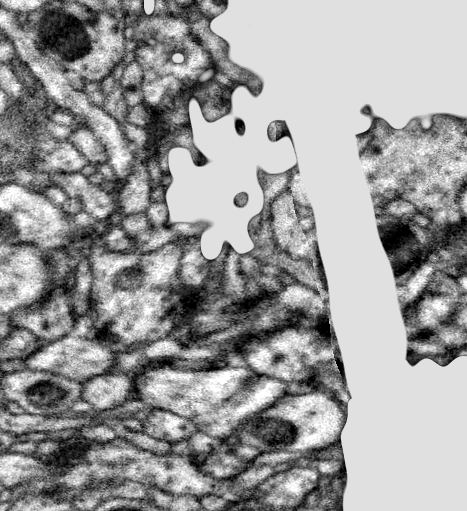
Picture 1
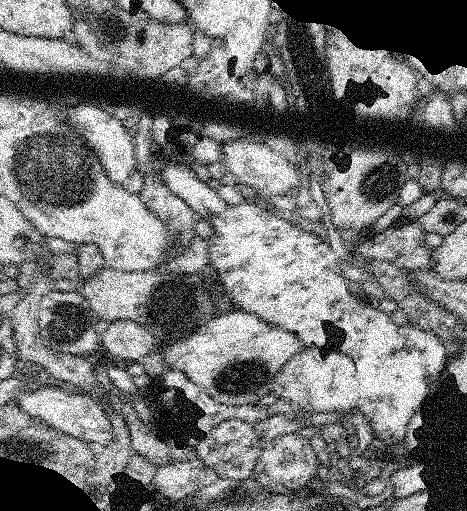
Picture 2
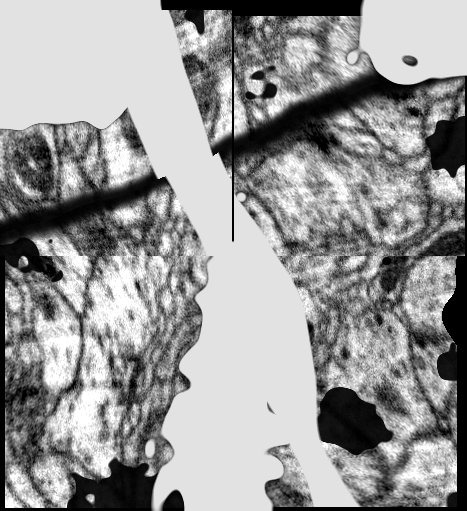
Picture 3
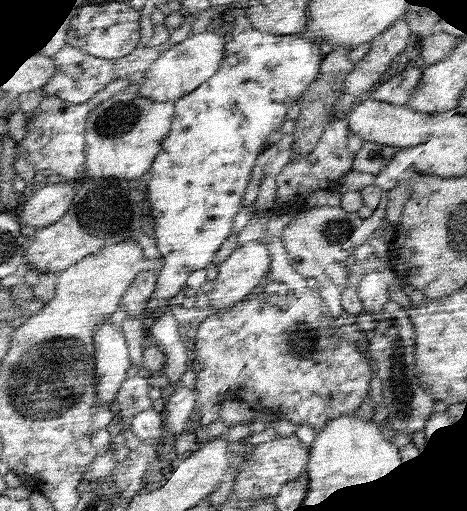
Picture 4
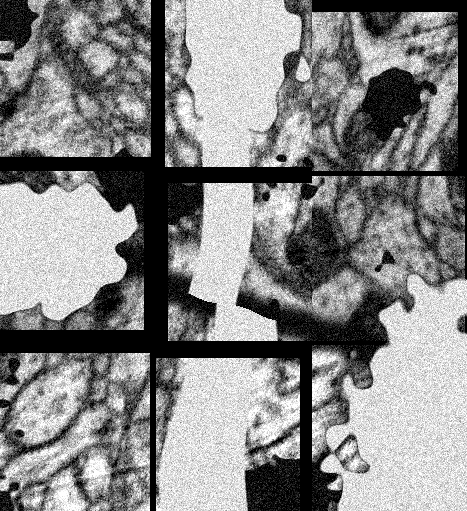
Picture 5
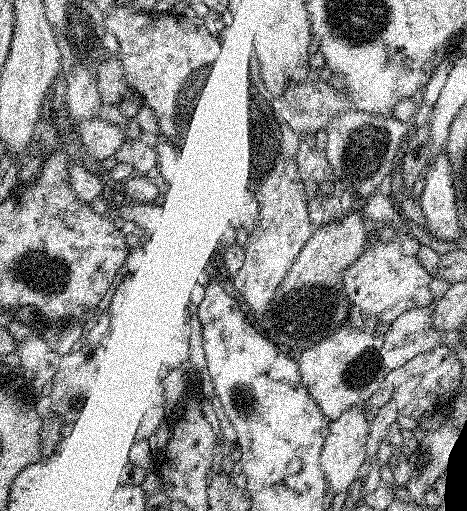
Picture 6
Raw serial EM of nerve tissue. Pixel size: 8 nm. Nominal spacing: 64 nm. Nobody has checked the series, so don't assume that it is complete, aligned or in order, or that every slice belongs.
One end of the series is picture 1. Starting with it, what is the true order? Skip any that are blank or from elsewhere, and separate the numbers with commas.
1, 3, 2, 4, 6, 5

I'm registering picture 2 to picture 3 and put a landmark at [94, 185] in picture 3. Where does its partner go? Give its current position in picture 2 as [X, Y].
[99, 261]

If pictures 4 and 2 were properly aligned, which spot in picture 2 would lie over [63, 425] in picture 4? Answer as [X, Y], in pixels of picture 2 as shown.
[40, 116]

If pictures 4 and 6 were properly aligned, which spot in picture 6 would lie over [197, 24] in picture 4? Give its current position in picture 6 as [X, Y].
[365, 479]

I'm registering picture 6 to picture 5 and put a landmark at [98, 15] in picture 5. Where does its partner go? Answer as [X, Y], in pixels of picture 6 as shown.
[102, 95]

